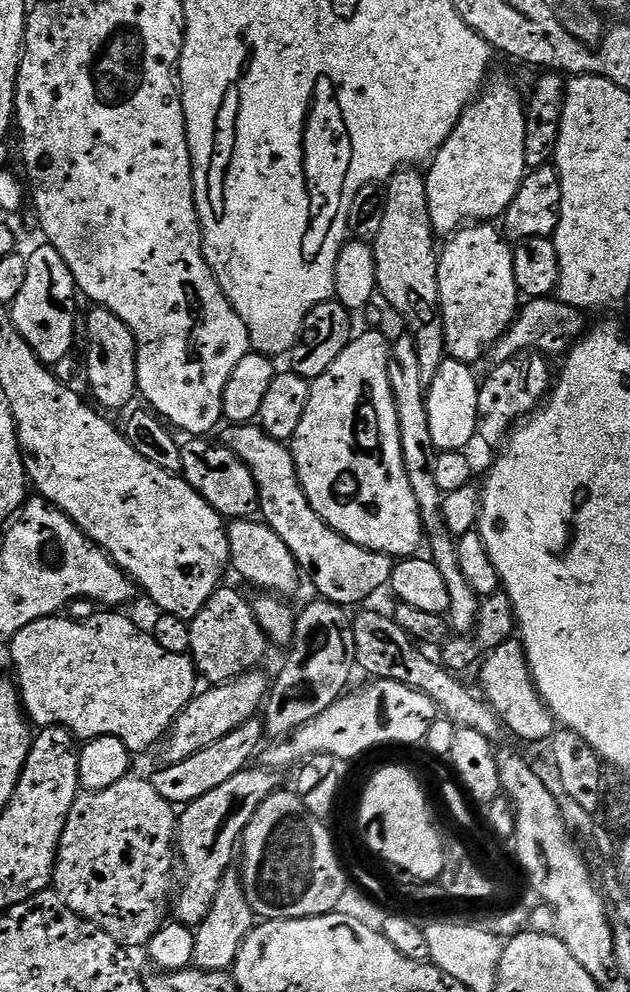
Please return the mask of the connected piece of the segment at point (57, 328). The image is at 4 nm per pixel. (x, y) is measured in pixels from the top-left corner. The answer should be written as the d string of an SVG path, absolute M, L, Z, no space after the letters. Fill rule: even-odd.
M47 242L41 243L41 245L41 248L34 249L30 254L27 253L26 283L22 285L16 301L10 305L10 311L14 326L22 334L24 341L32 347L36 357L42 363L54 366L58 362L62 362L62 358L71 356L74 352L74 320L78 317L78 310L76 310L78 289L74 282L74 274L70 274L70 266L66 266L62 254L58 254L58 250L54 250Z

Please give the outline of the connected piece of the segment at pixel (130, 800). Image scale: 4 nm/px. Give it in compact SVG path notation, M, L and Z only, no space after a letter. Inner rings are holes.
M132 779L114 782L114 786L101 792L77 796L56 851L54 877L54 891L67 908L129 949L147 945L149 938L166 923L164 911L170 908L167 896L172 888L172 856L174 860L178 823L177 809L156 793L151 782Z

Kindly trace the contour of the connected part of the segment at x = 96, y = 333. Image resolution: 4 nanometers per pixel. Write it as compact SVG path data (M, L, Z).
M99 306L87 313L89 322L89 344L86 349L86 376L88 372L88 384L92 387L91 399L101 409L124 408L132 399L137 399L138 389L138 362L136 361L136 339L134 334L109 308Z

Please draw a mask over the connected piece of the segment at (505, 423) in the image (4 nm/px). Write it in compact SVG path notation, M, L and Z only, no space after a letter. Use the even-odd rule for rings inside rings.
M535 350L519 352L506 362L495 365L488 377L480 380L478 394L478 436L488 444L500 446L521 420L533 415L543 405L554 384L549 361Z

